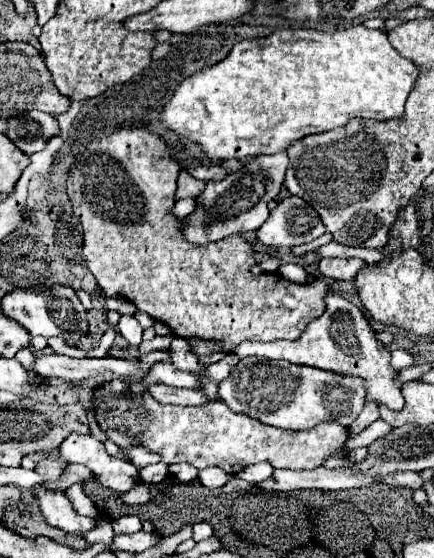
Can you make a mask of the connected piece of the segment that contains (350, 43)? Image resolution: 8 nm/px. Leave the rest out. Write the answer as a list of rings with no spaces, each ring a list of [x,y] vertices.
[[[363,25],[333,33],[317,29],[277,29],[269,37],[239,41],[223,61],[207,65],[183,79],[159,115],[161,123],[173,131],[181,143],[197,143],[207,159],[245,159],[285,151],[293,141],[345,125],[351,117],[379,121],[401,117],[417,75],[415,65],[401,57],[399,51],[391,47],[387,35],[377,29]]]

